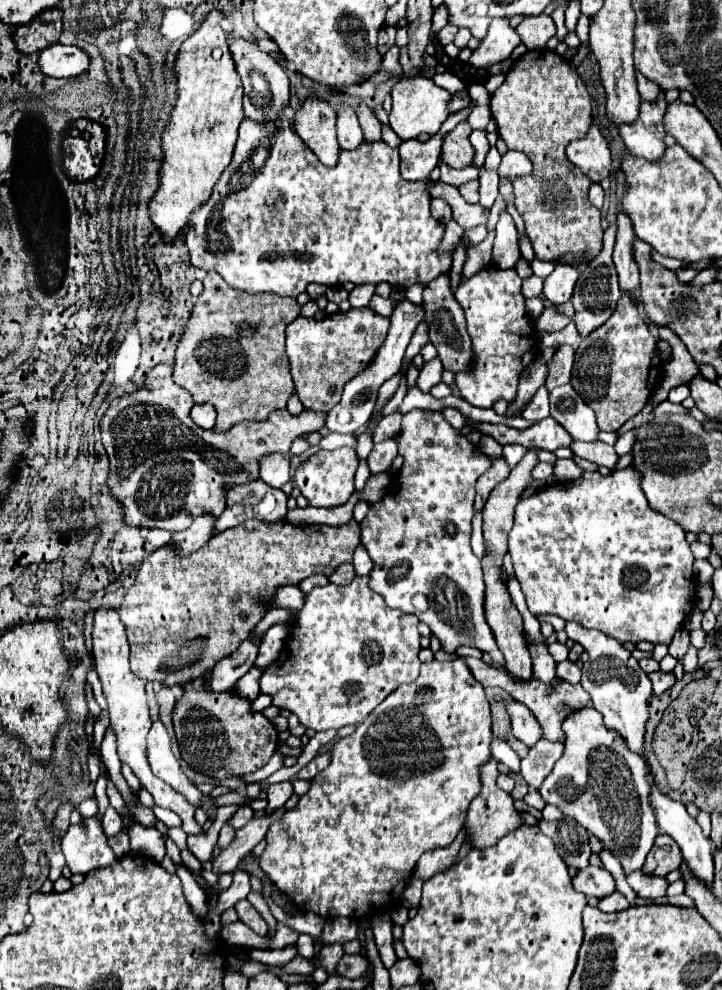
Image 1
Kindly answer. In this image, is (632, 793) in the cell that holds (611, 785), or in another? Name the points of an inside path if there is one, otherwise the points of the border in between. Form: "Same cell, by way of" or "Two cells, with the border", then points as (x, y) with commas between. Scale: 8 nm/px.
Same cell, by way of (622, 789)

